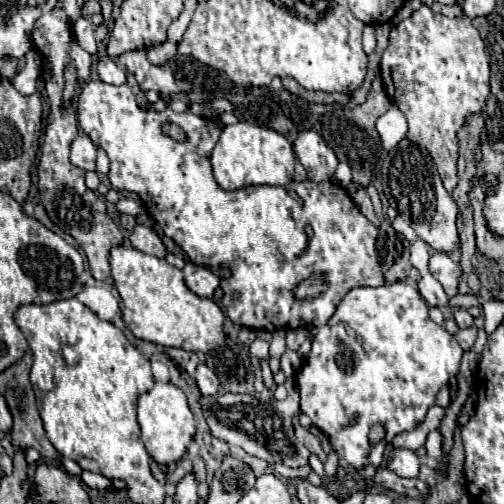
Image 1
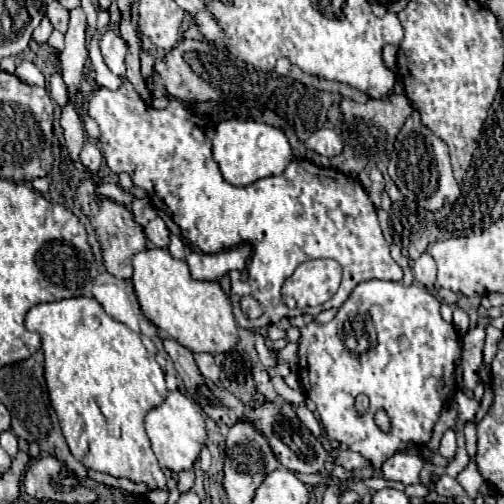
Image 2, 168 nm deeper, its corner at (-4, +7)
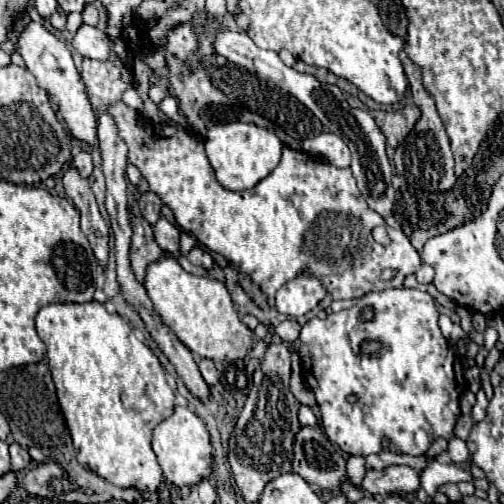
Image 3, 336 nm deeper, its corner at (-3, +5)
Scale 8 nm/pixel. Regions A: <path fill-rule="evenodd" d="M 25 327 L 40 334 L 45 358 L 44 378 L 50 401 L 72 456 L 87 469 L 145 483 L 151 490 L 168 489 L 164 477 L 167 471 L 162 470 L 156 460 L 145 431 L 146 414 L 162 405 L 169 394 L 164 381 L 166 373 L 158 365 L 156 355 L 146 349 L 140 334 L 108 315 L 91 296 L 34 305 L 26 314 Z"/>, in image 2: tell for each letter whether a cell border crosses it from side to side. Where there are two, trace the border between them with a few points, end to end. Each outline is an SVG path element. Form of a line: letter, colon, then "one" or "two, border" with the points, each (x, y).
A: one

